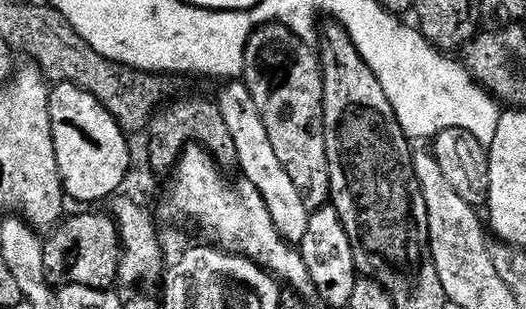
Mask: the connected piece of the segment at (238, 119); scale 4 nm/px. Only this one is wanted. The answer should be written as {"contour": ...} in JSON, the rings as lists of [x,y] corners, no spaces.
{"contour":[[[232,81],[227,85],[229,86],[220,97],[218,96],[216,102],[219,110],[222,111],[222,119],[225,120],[226,127],[233,136],[237,166],[242,169],[243,178],[258,188],[279,234],[289,244],[298,245],[306,235],[310,210],[302,203],[302,197],[298,194],[297,187],[291,182],[290,175],[279,162],[249,89],[240,81]]]}

